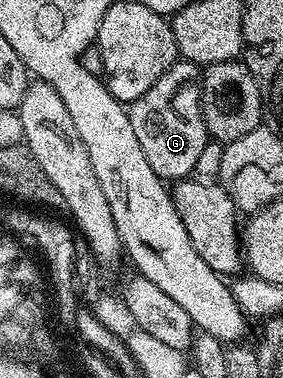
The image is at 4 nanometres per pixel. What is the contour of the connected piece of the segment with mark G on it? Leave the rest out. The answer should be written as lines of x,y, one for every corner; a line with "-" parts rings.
177,60
145,96
130,103
127,115
141,144
141,152
145,152
145,160
153,164
153,172
157,172
159,178
182,180
195,174
197,159
209,141
203,119
200,67
194,62

